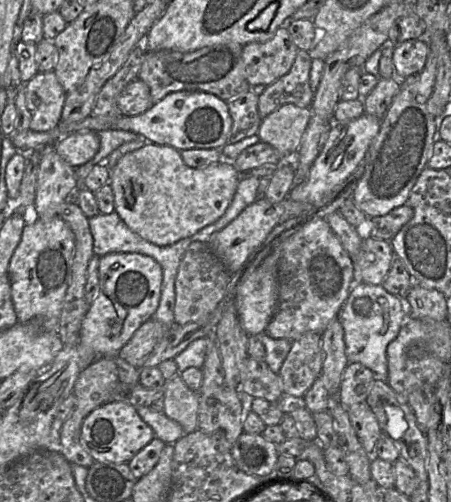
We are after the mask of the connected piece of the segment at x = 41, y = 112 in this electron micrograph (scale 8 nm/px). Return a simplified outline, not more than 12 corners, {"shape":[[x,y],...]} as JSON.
{"shape":[[54,71],[25,83],[29,130],[59,126],[66,93]]}

